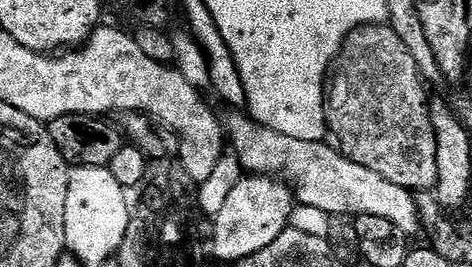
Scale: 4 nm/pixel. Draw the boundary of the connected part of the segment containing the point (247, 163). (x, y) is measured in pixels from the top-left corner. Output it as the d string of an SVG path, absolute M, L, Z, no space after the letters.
M250 116L237 119L231 134L235 137L233 151L240 158L244 171L251 176L274 176L290 184L298 205L317 208L332 216L338 214L351 214L350 216L355 218L385 216L385 220L397 224L397 228L401 228L401 232L405 232L408 236L415 236L415 233L421 230L419 202L412 191L401 188L401 184L389 184L385 176L377 176L377 172L372 172L369 168L361 168L361 164L353 164L353 160L344 158L334 145L327 146L326 141L293 140L293 136L285 136L269 129L268 126L261 126Z

